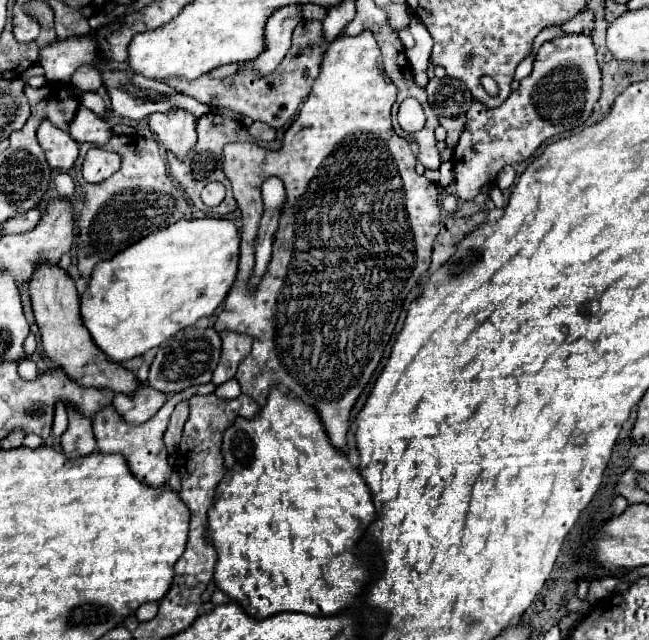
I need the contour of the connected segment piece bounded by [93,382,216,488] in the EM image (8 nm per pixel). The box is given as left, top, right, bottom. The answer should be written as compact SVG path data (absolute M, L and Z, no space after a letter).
M209 382L199 386L191 386L191 388L187 388L183 392L173 394L163 404L163 408L151 420L147 420L141 426L129 426L129 424L125 424L121 420L121 416L117 416L117 412L113 412L111 406L103 408L101 412L97 412L97 418L93 420L93 432L95 432L95 440L97 440L99 452L101 454L121 454L121 456L125 456L131 474L139 482L143 482L147 486L153 486L153 488L161 488L167 482L167 478L173 474L173 468L169 466L169 460L167 460L167 450L163 446L163 432L167 428L167 422L169 422L169 416L171 416L175 404L182 400L188 400L195 394L205 395L212 393L215 391L215 388L216 386L212 382Z

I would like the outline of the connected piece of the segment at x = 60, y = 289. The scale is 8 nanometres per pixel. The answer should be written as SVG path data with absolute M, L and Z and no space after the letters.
M37 266L33 278L29 282L31 304L35 312L35 322L41 332L41 344L51 362L55 362L65 374L83 388L107 388L121 394L133 394L139 388L139 380L135 374L121 364L113 364L101 354L101 350L91 340L89 330L81 324L79 314L79 294L75 290L75 282L67 276L59 266Z

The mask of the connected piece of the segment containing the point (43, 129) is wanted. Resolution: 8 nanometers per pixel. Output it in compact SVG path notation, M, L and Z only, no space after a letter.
M43 120L41 126L37 128L37 140L45 150L47 164L51 168L67 172L75 164L79 156L77 142L67 132L53 126L49 120Z

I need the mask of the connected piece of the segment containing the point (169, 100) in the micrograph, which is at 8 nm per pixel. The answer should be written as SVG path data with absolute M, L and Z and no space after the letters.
M99 60L97 68L103 74L103 82L105 82L107 90L109 90L113 112L119 114L119 116L125 116L125 118L131 118L131 120L141 120L141 118L145 118L145 116L149 116L153 112L167 114L167 112L171 112L175 108L181 108L181 110L191 112L195 118L199 118L199 116L205 116L205 112L211 110L209 106L203 106L201 102L189 98L187 94L173 92L173 88L169 84L165 84L165 82L145 80L145 76L137 76L137 74L129 74L129 72L113 72L109 68L109 64L105 64L105 60Z

